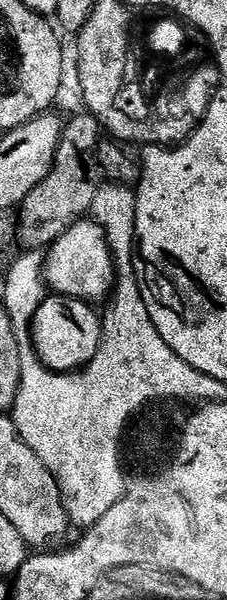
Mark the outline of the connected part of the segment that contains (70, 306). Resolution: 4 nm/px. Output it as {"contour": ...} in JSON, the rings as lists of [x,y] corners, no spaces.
{"contour":[[[55,293],[49,294],[49,299],[46,297],[40,299],[40,304],[35,313],[30,316],[30,338],[32,341],[32,348],[36,350],[36,355],[42,361],[44,367],[48,367],[51,371],[58,371],[61,373],[71,373],[81,370],[88,366],[88,363],[98,353],[98,345],[100,344],[100,332],[102,330],[102,319],[98,314],[97,308],[93,304],[86,303],[82,299],[75,299],[74,297],[66,297],[65,295],[57,295]]]}

